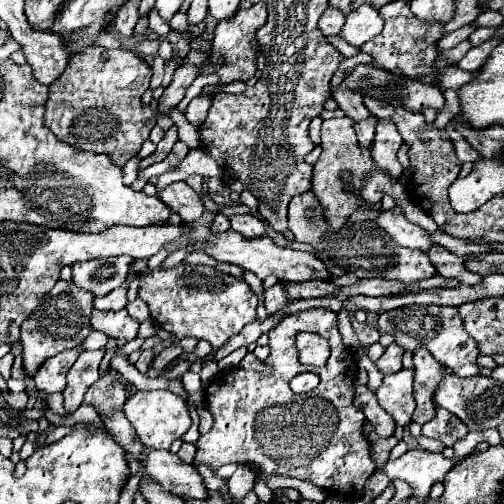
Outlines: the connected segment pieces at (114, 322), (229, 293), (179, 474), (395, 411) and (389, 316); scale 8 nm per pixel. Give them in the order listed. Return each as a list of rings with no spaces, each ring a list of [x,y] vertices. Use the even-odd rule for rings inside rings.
[[[123,308],[119,312],[101,312],[93,310],[91,314],[91,326],[95,330],[105,332],[107,336],[113,336],[119,340],[119,344],[125,344],[137,336],[139,322],[129,316],[129,312]]]
[[[179,262],[173,268],[145,268],[139,280],[139,298],[149,306],[151,318],[177,340],[191,336],[219,348],[255,320],[257,294],[253,288],[243,278],[223,274],[211,266]]]
[[[145,446],[139,458],[143,458],[143,468],[147,470],[147,474],[155,478],[167,492],[189,498],[207,498],[201,474],[193,466],[181,464],[177,454]]]
[[[403,368],[395,374],[383,378],[383,384],[377,388],[377,400],[391,414],[397,426],[407,426],[411,422],[411,414],[415,410],[413,398],[413,368]]]
[[[405,306],[397,310],[389,310],[379,314],[377,318],[377,330],[381,334],[391,334],[399,346],[403,346],[407,352],[415,352],[417,348],[429,348],[433,358],[445,366],[449,366],[459,378],[469,378],[479,372],[477,368],[477,346],[475,340],[469,338],[469,334],[463,330],[463,324],[459,322],[457,308],[453,306]]]

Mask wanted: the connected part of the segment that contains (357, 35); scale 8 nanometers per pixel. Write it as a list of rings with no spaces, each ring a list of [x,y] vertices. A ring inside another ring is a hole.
[[[365,4],[347,16],[347,22],[339,32],[339,38],[343,38],[347,44],[355,48],[361,48],[361,44],[377,36],[381,30],[383,30],[383,20],[379,18],[379,12]]]

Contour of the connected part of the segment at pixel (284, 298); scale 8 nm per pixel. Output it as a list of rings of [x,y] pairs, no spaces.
[[[277,282],[277,284],[273,284],[271,288],[265,290],[265,308],[267,308],[267,314],[275,314],[275,312],[283,310],[291,302],[293,300],[287,296],[287,290],[285,290],[283,282]]]

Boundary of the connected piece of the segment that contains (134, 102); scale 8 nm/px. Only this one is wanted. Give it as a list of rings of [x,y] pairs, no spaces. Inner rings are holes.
[[[87,46],[83,52],[73,54],[65,72],[59,80],[49,86],[49,100],[45,112],[45,126],[61,140],[81,150],[89,150],[95,154],[107,154],[111,162],[119,168],[125,166],[127,160],[137,156],[141,144],[149,138],[151,128],[155,126],[155,114],[149,106],[143,106],[141,96],[149,88],[151,66],[129,50],[107,50],[101,46]]]

